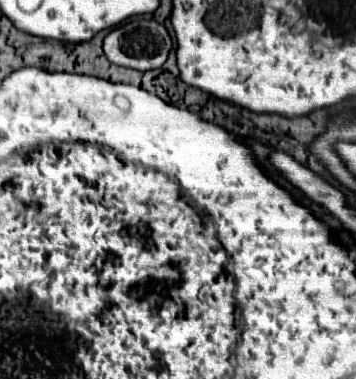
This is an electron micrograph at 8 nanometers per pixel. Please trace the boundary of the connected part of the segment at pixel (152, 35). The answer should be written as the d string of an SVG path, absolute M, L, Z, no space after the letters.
M129 20L129 22L117 26L115 30L111 30L105 36L103 52L105 52L107 60L117 64L117 66L125 66L125 68L147 72L147 70L161 68L165 64L171 46L173 46L171 38L169 38L169 34L167 34L163 24L153 22L153 20Z

